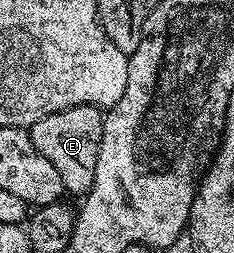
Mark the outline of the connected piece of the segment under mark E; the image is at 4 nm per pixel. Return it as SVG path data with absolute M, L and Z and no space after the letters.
M94 105L68 107L59 113L48 115L29 126L28 132L36 151L56 167L63 190L67 194L85 195L92 187L96 175L96 159L102 138L103 110Z

